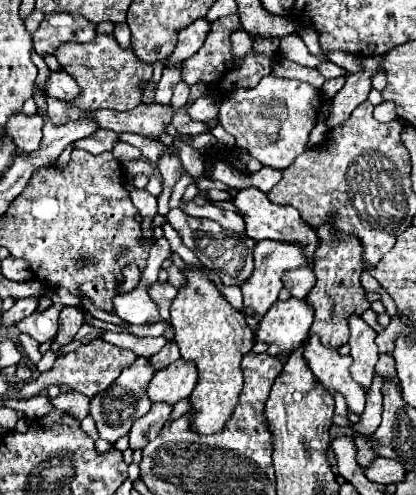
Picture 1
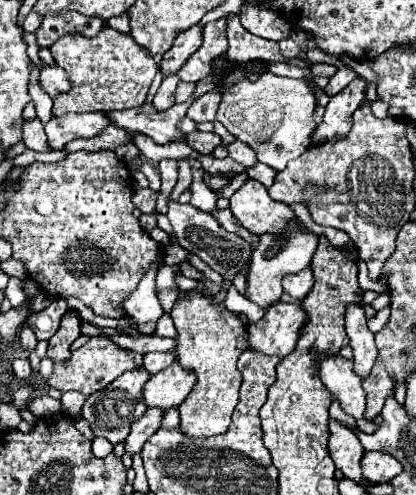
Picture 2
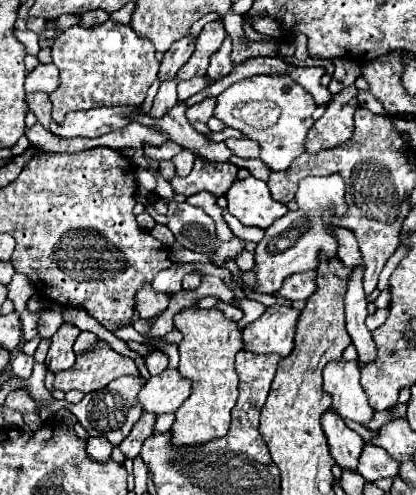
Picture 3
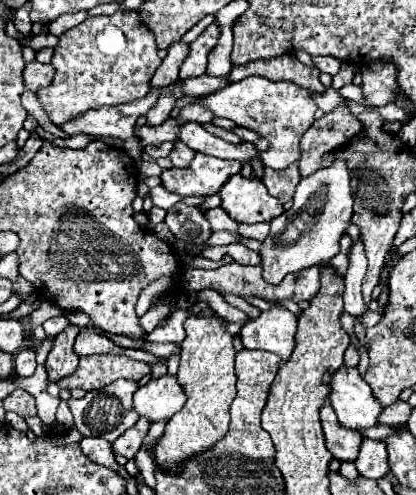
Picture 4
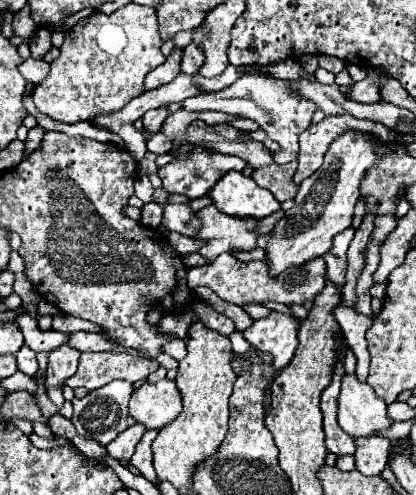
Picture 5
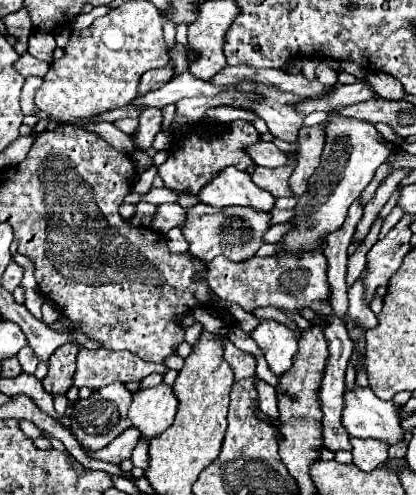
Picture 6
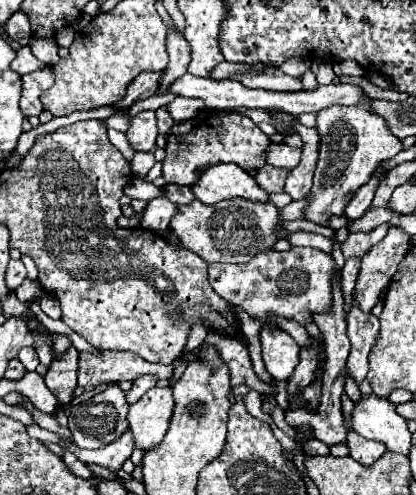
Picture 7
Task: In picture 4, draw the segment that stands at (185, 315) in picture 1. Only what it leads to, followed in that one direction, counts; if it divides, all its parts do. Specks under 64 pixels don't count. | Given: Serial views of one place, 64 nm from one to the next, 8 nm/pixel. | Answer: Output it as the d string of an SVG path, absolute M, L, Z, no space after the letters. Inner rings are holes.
M196 314L184 322L184 330L186 338L180 344L182 354L180 354L178 382L182 384L188 400L184 408L168 420L166 430L154 448L158 466L172 476L180 474L184 460L190 460L200 452L206 452L208 448L212 448L212 444L220 442L226 436L230 422L228 410L236 396L236 374L234 374L236 350L232 346L232 334L228 334L222 328L222 320L218 320L216 314L212 316Z

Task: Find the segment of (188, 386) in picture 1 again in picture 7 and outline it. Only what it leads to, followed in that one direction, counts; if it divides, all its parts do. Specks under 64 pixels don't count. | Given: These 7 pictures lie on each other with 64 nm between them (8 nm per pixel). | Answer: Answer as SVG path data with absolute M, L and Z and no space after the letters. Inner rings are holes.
M152 388L140 402L134 402L128 412L128 424L136 448L150 450L164 438L168 422L172 416L172 390L170 388Z

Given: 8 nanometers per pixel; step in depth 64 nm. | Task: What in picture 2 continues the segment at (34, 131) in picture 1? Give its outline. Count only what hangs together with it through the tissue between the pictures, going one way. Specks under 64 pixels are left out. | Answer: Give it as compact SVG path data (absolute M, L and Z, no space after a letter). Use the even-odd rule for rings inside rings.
M34 118L32 122L24 122L22 132L24 132L22 140L30 150L52 152L52 146L50 146L50 142L46 138L46 132L44 132L44 124L38 118Z

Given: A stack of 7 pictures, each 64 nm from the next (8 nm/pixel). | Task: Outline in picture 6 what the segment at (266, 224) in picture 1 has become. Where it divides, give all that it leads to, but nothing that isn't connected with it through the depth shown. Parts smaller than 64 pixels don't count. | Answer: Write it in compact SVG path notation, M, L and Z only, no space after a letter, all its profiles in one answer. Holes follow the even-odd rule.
M224 168L220 176L214 176L198 194L200 202L210 204L214 208L224 208L230 204L252 206L258 210L272 210L274 196L266 190L258 188L248 172L240 172L238 168Z

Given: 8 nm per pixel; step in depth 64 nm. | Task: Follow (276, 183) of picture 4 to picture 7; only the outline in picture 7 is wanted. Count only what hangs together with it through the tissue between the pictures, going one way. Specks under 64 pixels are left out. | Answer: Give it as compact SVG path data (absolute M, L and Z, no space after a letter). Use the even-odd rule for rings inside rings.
M266 164L264 168L258 170L256 174L256 182L262 190L266 192L282 192L284 190L284 180L286 180L288 170L286 168L276 168Z

